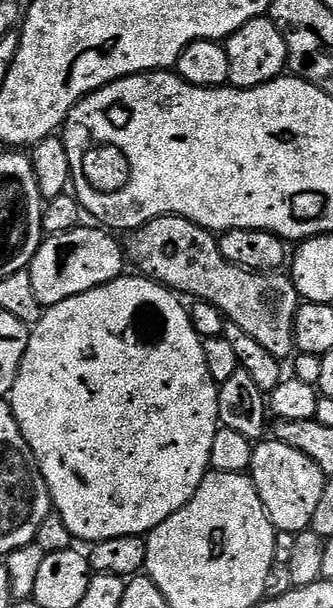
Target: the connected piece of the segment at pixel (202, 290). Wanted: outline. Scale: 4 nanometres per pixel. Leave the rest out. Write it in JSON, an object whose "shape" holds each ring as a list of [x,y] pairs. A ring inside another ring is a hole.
{"shape":[[[181,216],[154,218],[135,236],[132,252],[140,267],[137,269],[149,280],[155,280],[185,297],[206,301],[221,312],[227,323],[246,330],[258,346],[270,350],[270,354],[277,356],[281,362],[293,355],[296,347],[294,322],[302,301],[292,284],[291,275],[279,271],[267,274],[251,272],[226,262],[219,239],[208,229]]]}

